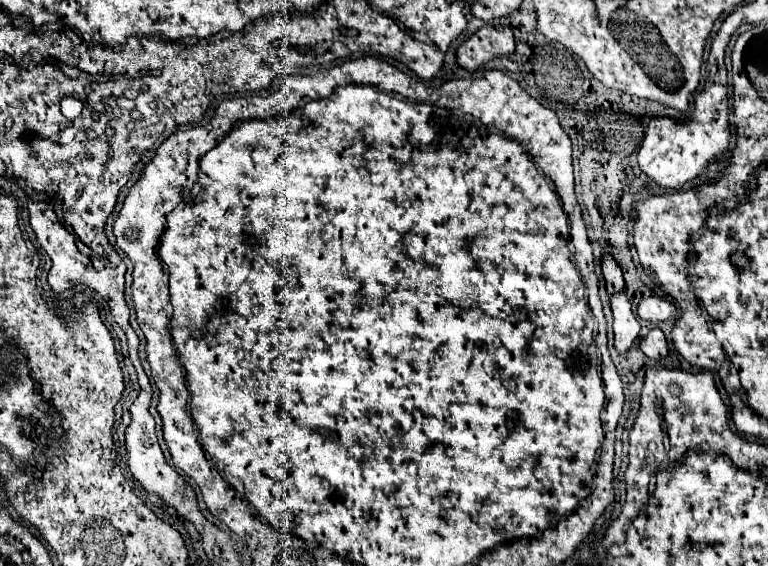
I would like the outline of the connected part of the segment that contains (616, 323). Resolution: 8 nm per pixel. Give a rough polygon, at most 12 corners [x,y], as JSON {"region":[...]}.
{"region":[[625,293],[611,297],[615,349],[627,353],[639,321]]}

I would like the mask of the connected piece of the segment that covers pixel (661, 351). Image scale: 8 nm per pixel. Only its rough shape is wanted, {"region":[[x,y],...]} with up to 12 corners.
{"region":[[651,329],[639,341],[649,359],[667,357],[667,339],[661,329]]}

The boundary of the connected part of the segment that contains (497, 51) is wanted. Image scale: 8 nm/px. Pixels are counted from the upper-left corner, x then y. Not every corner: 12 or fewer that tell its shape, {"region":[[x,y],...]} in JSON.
{"region":[[483,25],[457,47],[457,63],[477,71],[481,63],[511,55],[509,27]]}

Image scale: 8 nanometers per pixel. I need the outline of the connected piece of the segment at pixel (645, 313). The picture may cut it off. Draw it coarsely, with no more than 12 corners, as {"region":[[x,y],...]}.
{"region":[[647,297],[637,305],[645,321],[667,321],[677,309],[669,299]]}

